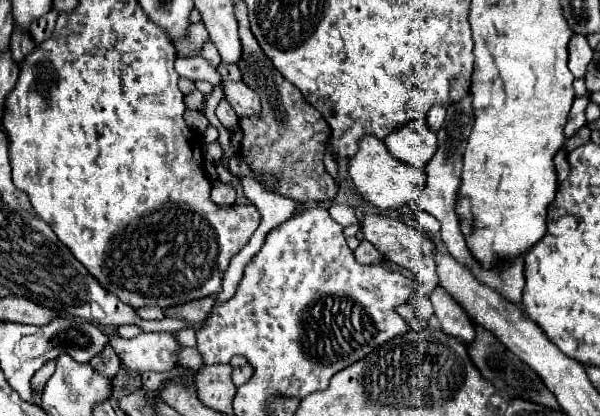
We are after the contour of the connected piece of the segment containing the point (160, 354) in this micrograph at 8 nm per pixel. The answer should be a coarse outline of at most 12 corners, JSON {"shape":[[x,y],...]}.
{"shape":[[169,332],[109,342],[127,368],[169,372],[181,344]]}

